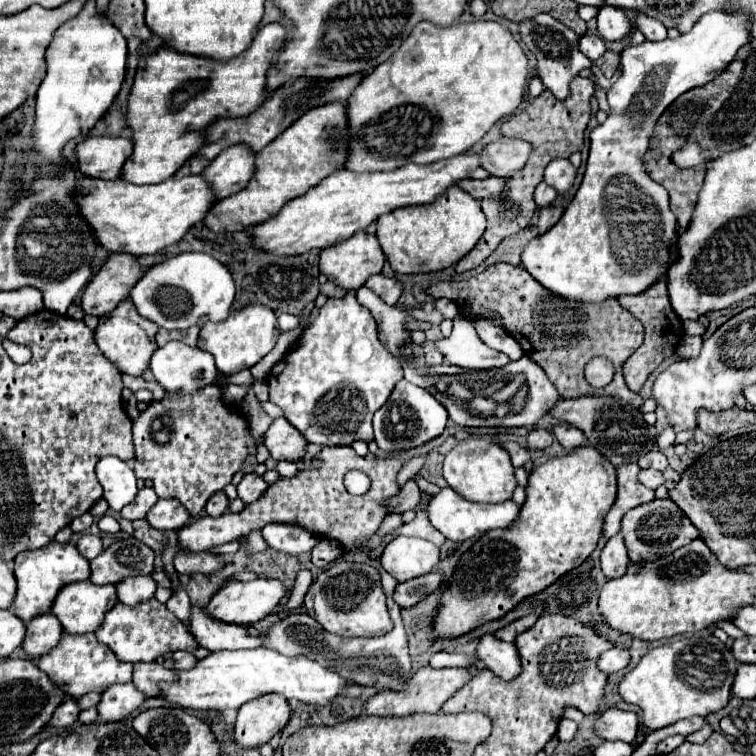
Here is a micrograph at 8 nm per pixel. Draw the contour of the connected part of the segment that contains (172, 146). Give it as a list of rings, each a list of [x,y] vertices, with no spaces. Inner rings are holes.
[[[279,22],[265,24],[253,38],[253,44],[233,60],[213,60],[205,56],[181,54],[171,48],[161,48],[155,54],[139,62],[135,82],[129,94],[129,106],[125,114],[127,126],[133,129],[133,146],[135,152],[129,156],[129,162],[123,166],[123,178],[133,184],[157,184],[171,178],[183,162],[187,162],[205,142],[205,130],[217,118],[223,116],[243,116],[253,114],[263,106],[269,96],[267,90],[267,70],[273,56],[285,44],[285,26]]]

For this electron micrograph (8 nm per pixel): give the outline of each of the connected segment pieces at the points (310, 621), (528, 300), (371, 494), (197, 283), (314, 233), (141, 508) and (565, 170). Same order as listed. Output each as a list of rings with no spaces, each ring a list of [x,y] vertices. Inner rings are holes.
[[[391,600],[389,614],[393,620],[393,630],[379,638],[343,638],[337,634],[329,634],[321,624],[309,614],[289,614],[283,620],[269,626],[263,634],[263,646],[273,648],[285,656],[307,656],[317,660],[329,670],[335,670],[349,682],[357,682],[361,686],[377,686],[377,690],[401,688],[411,678],[411,658],[407,652],[407,632],[401,620],[401,608]]]
[[[493,264],[469,280],[439,282],[427,292],[433,298],[449,298],[457,302],[461,312],[479,314],[481,310],[495,310],[501,314],[507,334],[513,336],[525,354],[545,370],[563,398],[613,396],[635,408],[643,404],[643,398],[627,388],[621,374],[623,362],[643,342],[643,326],[627,310],[623,310],[615,298],[609,298],[601,304],[569,302],[547,292],[539,282],[535,282],[533,276],[529,276],[525,268],[511,264]],[[595,356],[605,356],[615,366],[615,376],[607,388],[593,388],[583,376],[585,364]]]
[[[323,446],[317,456],[321,462],[317,468],[305,468],[293,478],[281,476],[265,490],[265,494],[261,494],[257,502],[247,504],[241,512],[225,512],[217,518],[205,516],[189,526],[183,526],[179,530],[179,544],[193,552],[203,552],[239,540],[253,530],[263,530],[267,524],[293,524],[309,530],[319,538],[333,540],[341,548],[349,548],[351,552],[367,550],[359,544],[371,540],[371,536],[377,532],[389,512],[387,500],[401,492],[401,486],[397,484],[397,474],[405,466],[405,462],[399,458],[377,458],[369,462],[363,456],[357,456],[351,446]],[[349,470],[361,470],[369,476],[371,488],[363,496],[353,496],[347,492],[343,476]]]
[[[185,252],[149,268],[133,286],[131,300],[137,312],[157,326],[167,330],[187,330],[191,326],[203,326],[205,322],[225,320],[235,300],[235,282],[229,268],[213,256]]]
[[[461,154],[439,160],[427,166],[405,164],[391,172],[363,172],[341,170],[325,178],[305,196],[287,202],[287,206],[273,218],[251,230],[255,246],[273,254],[303,254],[313,248],[327,248],[347,240],[353,232],[365,230],[381,214],[403,206],[431,204],[443,196],[457,182],[471,178],[471,172],[481,166],[481,154]]]
[[[141,488],[139,494],[135,496],[135,500],[121,510],[121,516],[127,518],[127,520],[145,518],[145,514],[149,512],[149,508],[151,508],[157,500],[159,500],[159,498],[157,498],[157,494],[155,494],[153,488]]]
[[[553,160],[545,168],[545,182],[553,186],[559,194],[565,194],[573,184],[575,174],[577,170],[571,166],[569,160]]]

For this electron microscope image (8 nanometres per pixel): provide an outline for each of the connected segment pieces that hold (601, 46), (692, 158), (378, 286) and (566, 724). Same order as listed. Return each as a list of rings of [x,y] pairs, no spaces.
[[[581,36],[579,38],[579,50],[589,58],[589,60],[599,60],[605,54],[605,42],[599,36]]]
[[[685,144],[679,152],[673,154],[673,162],[677,162],[677,166],[695,166],[703,160],[701,150],[697,144]]]
[[[383,274],[371,276],[365,286],[373,290],[377,296],[381,296],[381,300],[387,302],[389,306],[395,306],[401,296],[401,282],[397,282],[395,278],[385,278]]]
[[[565,718],[565,720],[559,724],[557,738],[559,738],[561,742],[571,742],[573,736],[575,736],[575,732],[577,732],[577,724],[575,724],[573,720],[567,720],[567,718]]]

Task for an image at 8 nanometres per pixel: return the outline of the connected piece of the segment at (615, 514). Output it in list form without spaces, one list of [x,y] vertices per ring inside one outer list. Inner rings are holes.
[[[625,464],[625,466],[617,468],[619,492],[617,492],[617,500],[615,500],[613,508],[605,516],[605,526],[603,526],[605,538],[611,538],[619,532],[619,524],[621,524],[621,518],[625,516],[625,512],[655,500],[653,490],[649,490],[647,486],[643,486],[639,482],[639,470],[641,468],[637,464]]]

